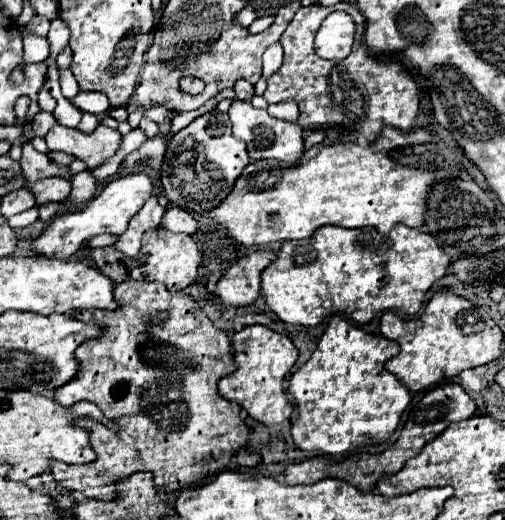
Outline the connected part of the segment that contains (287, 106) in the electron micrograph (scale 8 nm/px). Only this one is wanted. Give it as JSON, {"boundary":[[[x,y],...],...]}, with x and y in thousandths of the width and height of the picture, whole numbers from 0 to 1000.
{"boundary":[[[556,194],[556,198],[533,202],[529,213],[541,225],[552,225],[552,229],[572,233],[572,237],[588,237],[588,229],[592,229],[592,213],[588,213],[588,198],[584,194]]]}

